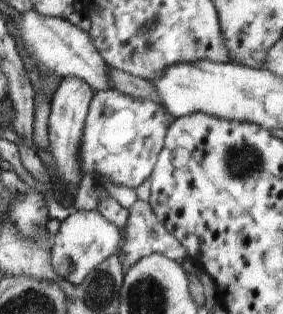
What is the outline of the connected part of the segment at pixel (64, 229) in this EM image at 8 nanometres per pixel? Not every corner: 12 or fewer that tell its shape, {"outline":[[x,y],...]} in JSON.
{"outline":[[95,208],[52,236],[55,272],[80,285],[121,242]]}

